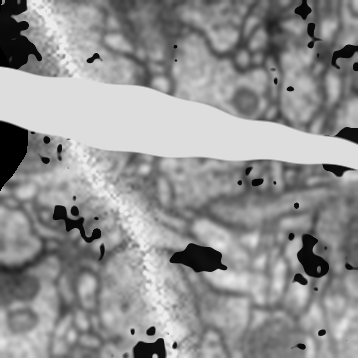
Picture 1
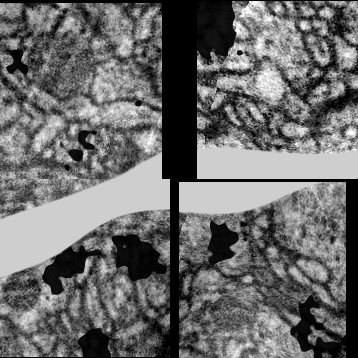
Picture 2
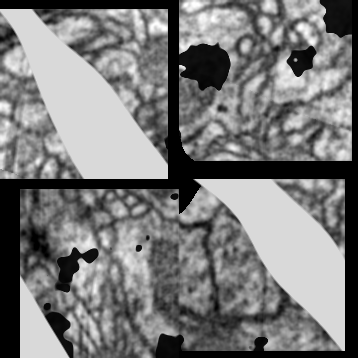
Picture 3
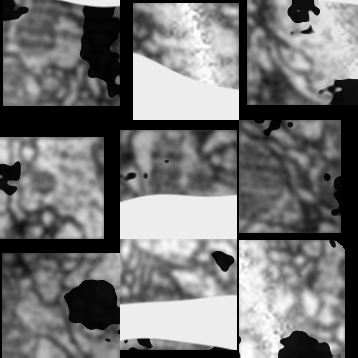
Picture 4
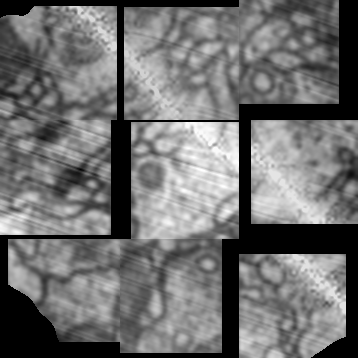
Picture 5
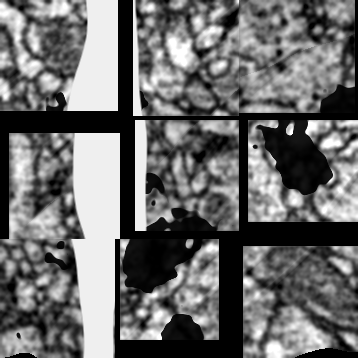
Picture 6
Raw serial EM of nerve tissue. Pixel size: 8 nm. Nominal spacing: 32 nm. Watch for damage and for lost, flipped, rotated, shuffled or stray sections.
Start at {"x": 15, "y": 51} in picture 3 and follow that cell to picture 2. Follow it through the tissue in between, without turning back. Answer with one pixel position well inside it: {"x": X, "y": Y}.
{"x": 152, "y": 142}

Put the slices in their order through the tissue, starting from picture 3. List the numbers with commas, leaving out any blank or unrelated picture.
3, 6, 5, 1, 4, 2

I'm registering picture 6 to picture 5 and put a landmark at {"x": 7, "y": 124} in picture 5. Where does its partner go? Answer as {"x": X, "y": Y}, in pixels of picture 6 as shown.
{"x": 52, "y": 297}

